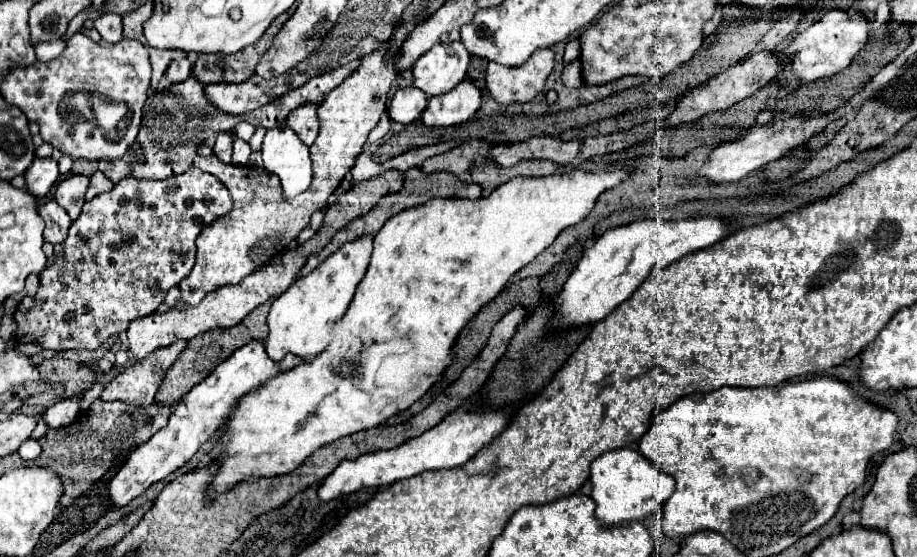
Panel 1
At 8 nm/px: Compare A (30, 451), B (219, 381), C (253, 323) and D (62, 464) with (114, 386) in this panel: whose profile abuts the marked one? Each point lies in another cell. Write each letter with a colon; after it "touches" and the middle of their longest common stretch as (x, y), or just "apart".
A: apart
B: apart
C: touches (168, 370)
D: touches (126, 403)

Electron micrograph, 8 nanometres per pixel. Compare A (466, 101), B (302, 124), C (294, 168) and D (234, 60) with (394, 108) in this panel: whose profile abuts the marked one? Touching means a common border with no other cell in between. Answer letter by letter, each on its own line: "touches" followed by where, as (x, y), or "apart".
A: touches (423, 109)
B: apart
C: apart
D: apart

